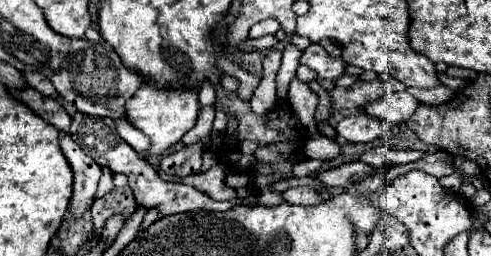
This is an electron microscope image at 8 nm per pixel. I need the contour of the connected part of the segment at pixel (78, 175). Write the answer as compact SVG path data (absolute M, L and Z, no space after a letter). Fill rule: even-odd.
M60 133L60 147L74 171L74 193L70 201L70 215L82 217L94 203L94 195L98 189L98 179L102 177L102 169L94 159L90 159L78 143L70 139L68 133Z

